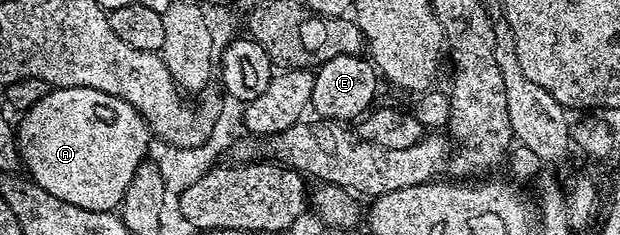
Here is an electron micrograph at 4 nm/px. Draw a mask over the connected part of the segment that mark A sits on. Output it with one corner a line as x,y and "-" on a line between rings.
51,87
49,94
40,98
36,106
21,113
19,120
22,121
16,124
18,155
29,179
48,190
48,194
84,210
112,212
121,205
124,190
128,190
132,174
136,174
142,161
147,159
149,152
146,151
152,141
146,119
131,104
124,102
124,98
104,94
104,90

